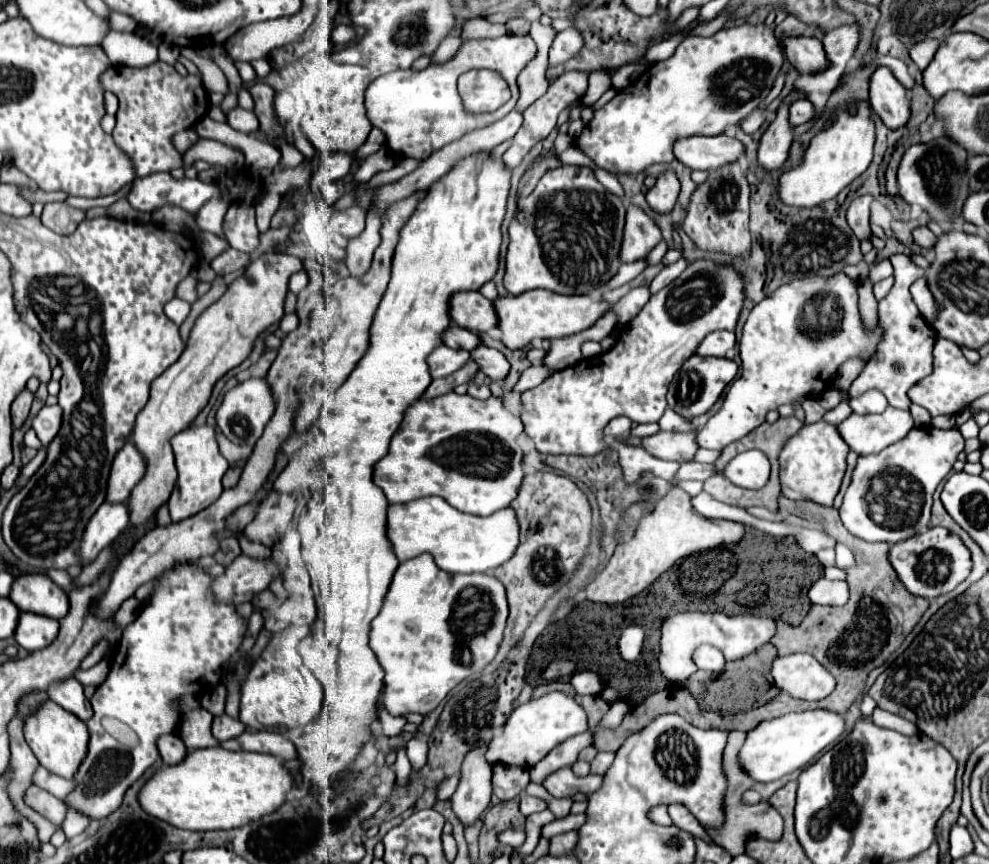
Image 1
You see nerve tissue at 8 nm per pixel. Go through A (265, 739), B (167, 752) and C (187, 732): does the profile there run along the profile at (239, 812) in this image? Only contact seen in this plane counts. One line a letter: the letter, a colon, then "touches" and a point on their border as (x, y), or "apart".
A: touches (253, 751)
B: touches (179, 762)
C: touches (203, 747)

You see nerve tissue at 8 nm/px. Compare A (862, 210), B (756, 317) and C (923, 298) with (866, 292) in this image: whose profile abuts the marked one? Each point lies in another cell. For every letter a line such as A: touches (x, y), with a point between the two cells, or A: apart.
A: apart
B: touches (860, 312)
C: apart

